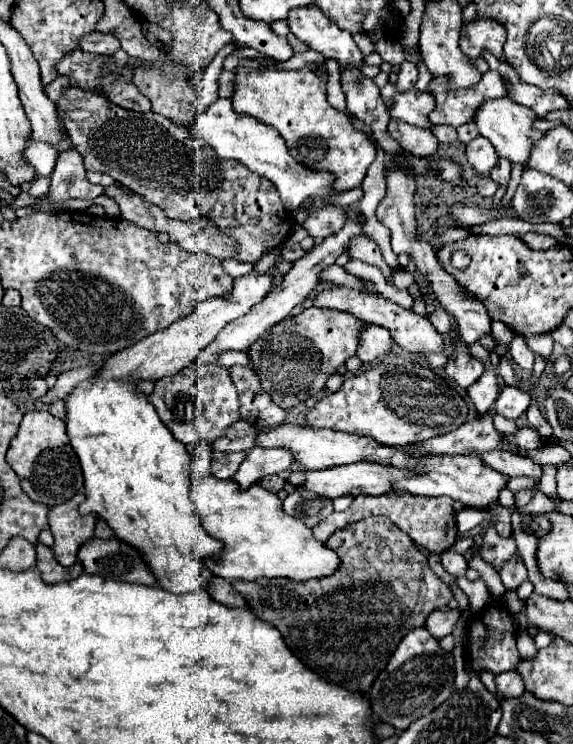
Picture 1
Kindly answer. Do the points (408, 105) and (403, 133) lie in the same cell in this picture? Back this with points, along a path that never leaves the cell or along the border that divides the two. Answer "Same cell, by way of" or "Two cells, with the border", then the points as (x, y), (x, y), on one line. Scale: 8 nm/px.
Two cells, with the border (392, 117), (402, 120), (407, 124), (412, 124), (413, 126), (420, 126), (421, 128), (432, 130)

